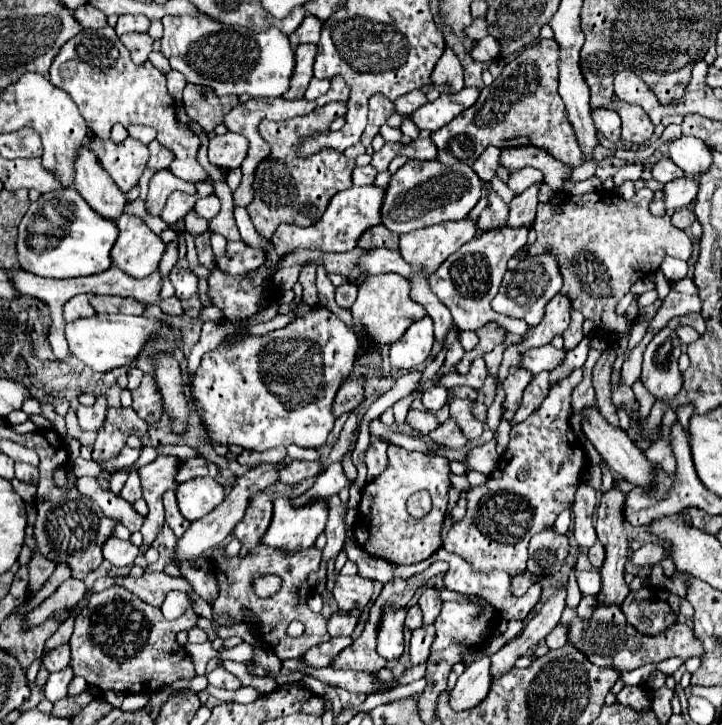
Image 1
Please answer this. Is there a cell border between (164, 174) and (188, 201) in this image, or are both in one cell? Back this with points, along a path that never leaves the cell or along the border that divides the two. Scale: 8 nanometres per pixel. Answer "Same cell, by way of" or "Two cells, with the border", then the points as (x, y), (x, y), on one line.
Two cells, with the border (160, 216), (171, 193), (182, 191), (188, 193), (188, 195), (194, 195)

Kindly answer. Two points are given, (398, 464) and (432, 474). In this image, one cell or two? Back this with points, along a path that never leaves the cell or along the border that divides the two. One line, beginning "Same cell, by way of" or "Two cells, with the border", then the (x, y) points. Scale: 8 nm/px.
Same cell, by way of (413, 475)

